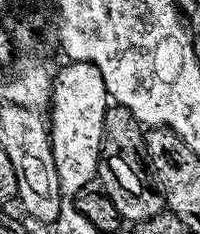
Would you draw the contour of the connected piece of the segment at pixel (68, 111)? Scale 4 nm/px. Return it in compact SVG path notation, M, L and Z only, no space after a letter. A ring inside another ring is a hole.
M72 62L55 73L52 81L50 113L50 135L54 166L58 172L60 195L75 198L89 187L92 179L97 179L102 164L104 147L104 111L110 106L110 97L98 66Z

